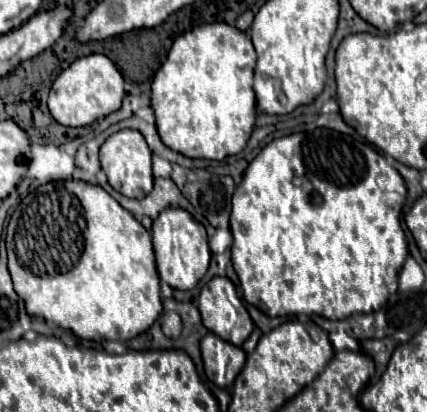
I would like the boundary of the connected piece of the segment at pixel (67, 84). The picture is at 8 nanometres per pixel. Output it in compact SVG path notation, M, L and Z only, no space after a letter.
M89 54L77 58L69 68L65 68L51 86L49 110L51 116L63 126L87 126L95 120L121 108L125 96L123 76L117 66L105 54Z

